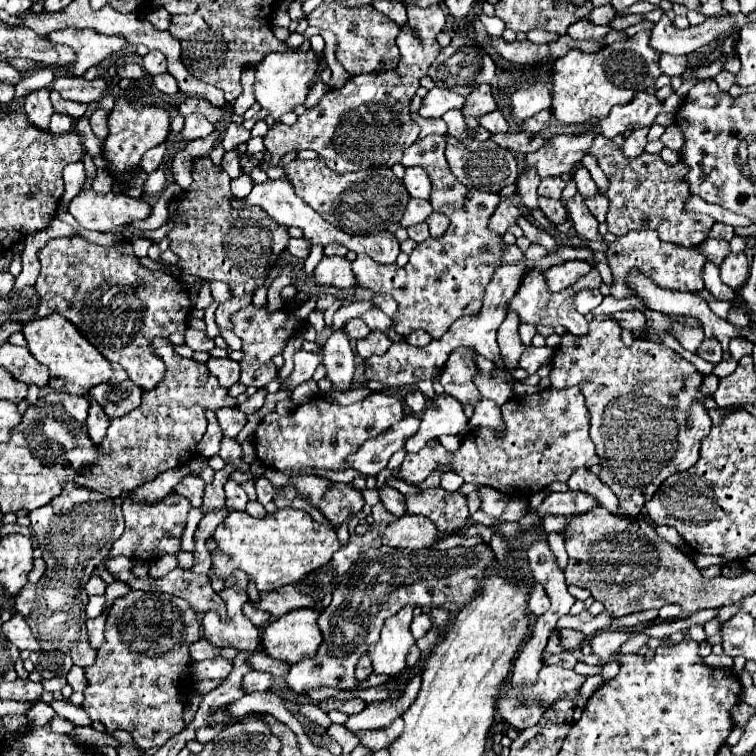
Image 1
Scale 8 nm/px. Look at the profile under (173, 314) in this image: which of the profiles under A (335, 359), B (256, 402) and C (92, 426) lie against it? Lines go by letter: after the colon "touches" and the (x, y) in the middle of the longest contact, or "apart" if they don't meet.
A: apart
B: apart
C: apart

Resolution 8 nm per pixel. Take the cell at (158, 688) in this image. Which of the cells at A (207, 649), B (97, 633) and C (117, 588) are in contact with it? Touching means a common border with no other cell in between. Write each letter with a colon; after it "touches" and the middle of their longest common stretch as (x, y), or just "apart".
A: touches (192, 643)
B: touches (103, 632)
C: touches (116, 599)

